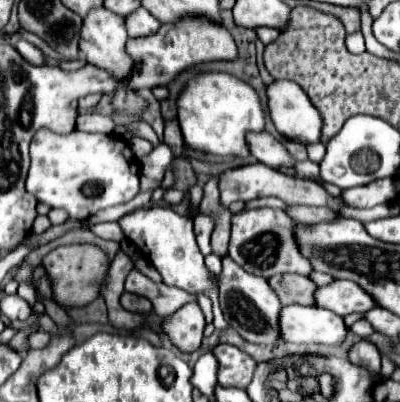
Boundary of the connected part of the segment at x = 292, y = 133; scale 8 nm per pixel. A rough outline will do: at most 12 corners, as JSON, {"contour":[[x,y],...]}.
{"contour":[[295,82],[267,86],[275,128],[301,144],[321,142],[323,118]]}

